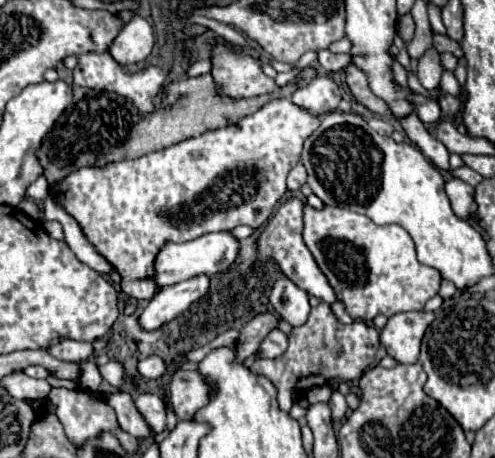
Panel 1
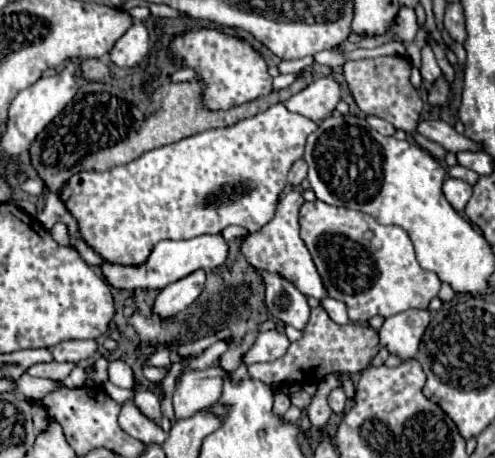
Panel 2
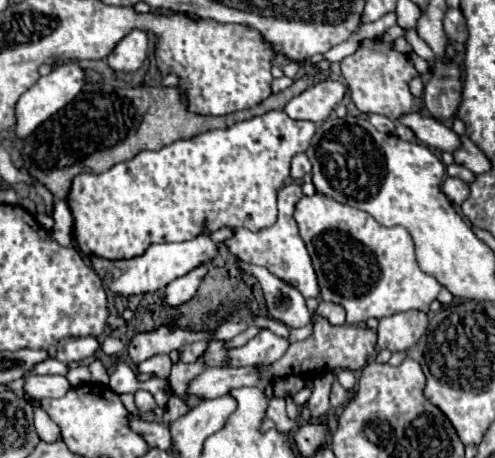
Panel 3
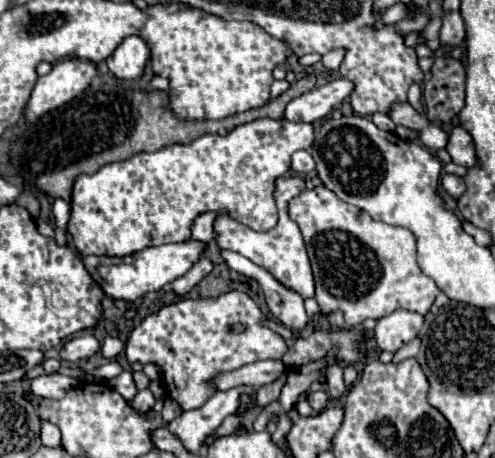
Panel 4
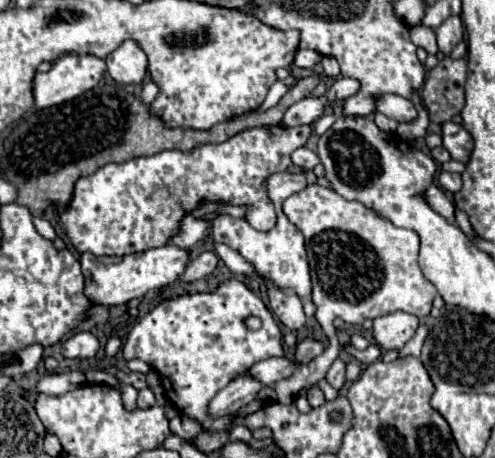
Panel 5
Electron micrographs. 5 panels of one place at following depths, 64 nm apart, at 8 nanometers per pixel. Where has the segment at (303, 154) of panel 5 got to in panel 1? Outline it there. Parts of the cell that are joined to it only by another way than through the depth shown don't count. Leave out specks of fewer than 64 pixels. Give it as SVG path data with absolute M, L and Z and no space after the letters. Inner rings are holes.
M298 164L298 166L294 166L292 172L288 174L288 190L290 190L290 192L298 192L304 182L306 182L306 170L304 170L302 164Z

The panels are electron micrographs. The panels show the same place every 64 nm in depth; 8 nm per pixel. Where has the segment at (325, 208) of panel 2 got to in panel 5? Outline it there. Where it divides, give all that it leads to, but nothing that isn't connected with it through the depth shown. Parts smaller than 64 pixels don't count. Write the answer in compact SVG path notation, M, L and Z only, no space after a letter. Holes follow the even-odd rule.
M310 184L284 202L284 214L292 224L300 228L306 238L314 286L312 300L318 306L316 320L330 338L328 348L318 358L298 366L290 378L274 384L278 396L276 400L280 404L292 404L302 390L312 388L326 376L326 370L340 354L338 338L332 326L334 318L342 318L346 324L352 326L362 324L366 318L386 316L396 310L424 318L432 310L436 288L420 272L420 238L416 236L416 232L394 226L390 220L376 216L376 212L364 208L362 204L348 202L328 188Z

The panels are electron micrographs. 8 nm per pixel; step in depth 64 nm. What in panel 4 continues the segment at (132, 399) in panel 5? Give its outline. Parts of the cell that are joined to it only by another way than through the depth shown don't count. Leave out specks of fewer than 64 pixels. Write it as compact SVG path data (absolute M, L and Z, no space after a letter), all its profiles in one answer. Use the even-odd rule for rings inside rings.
M122 370L122 374L120 376L116 376L116 378L112 378L112 380L108 380L108 384L124 398L124 400L132 400L134 396L136 396L136 384L134 384L134 380L132 380L132 372L130 370Z

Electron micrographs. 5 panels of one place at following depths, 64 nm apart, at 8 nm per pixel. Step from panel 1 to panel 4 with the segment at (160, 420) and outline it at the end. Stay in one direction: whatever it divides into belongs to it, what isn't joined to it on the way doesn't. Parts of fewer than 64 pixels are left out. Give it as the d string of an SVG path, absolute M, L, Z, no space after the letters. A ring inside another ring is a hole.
M140 390L140 392L134 396L134 408L142 410L142 412L152 410L154 404L156 404L156 400L154 400L154 396L152 396L150 390Z

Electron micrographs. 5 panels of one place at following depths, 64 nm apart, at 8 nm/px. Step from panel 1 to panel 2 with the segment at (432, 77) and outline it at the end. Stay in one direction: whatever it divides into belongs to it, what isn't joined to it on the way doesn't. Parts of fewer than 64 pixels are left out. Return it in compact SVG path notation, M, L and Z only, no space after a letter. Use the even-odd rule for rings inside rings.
M430 46L422 48L422 66L420 66L420 74L422 74L422 82L426 82L426 84L434 84L434 82L438 80L438 76L442 74Z

